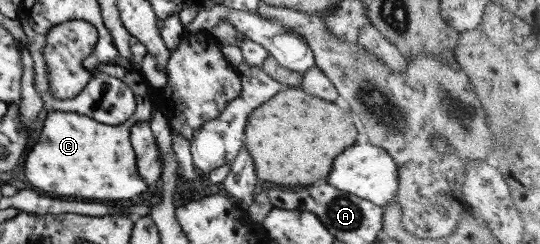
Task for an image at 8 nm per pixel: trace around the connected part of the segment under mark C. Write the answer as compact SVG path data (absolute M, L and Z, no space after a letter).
M97 64L95 71L109 74L129 86L134 94L135 108L125 122L117 126L95 122L83 114L69 111L48 112L35 142L27 148L22 174L34 189L75 196L83 200L125 200L142 195L147 186L136 174L136 160L129 143L129 129L135 121L147 121L153 113L149 99L151 86L141 72L134 67L124 68L117 64Z

